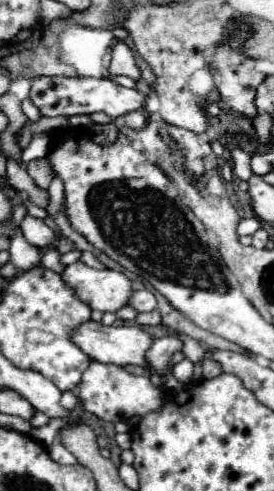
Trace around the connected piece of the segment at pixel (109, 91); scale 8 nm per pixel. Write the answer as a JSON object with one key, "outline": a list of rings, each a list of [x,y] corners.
{"outline":[[[37,76],[31,86],[31,100],[43,116],[73,116],[103,112],[109,118],[119,118],[129,112],[143,110],[149,102],[147,94],[135,88],[123,88],[111,78],[65,78],[65,76]]]}

